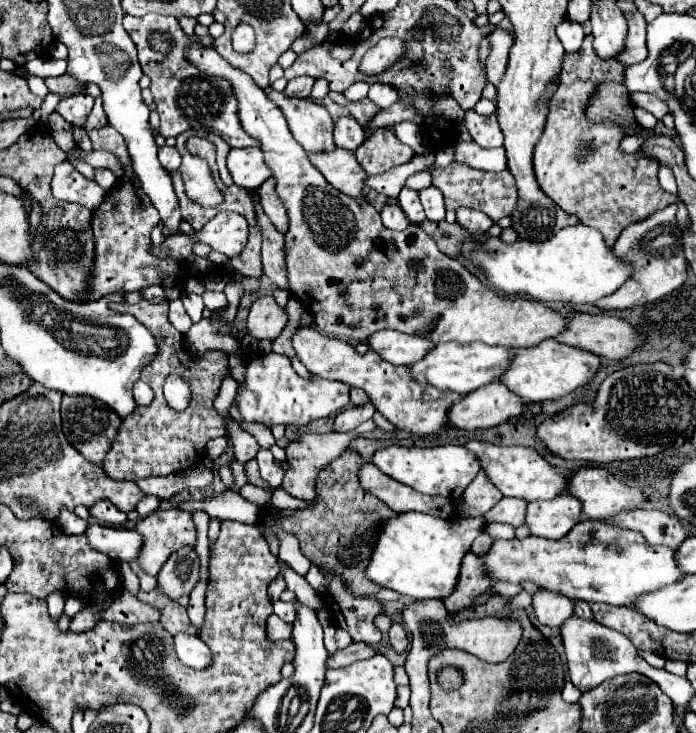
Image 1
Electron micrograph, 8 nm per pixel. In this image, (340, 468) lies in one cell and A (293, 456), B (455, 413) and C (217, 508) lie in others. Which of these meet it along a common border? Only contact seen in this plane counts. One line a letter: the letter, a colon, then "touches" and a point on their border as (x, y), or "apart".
A: touches (323, 467)
B: apart
C: touches (253, 503)

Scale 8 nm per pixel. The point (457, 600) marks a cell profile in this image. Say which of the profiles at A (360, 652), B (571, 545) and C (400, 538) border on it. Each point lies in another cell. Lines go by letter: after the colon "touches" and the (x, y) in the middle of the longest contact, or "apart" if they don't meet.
A: apart
B: touches (486, 569)
C: touches (458, 577)

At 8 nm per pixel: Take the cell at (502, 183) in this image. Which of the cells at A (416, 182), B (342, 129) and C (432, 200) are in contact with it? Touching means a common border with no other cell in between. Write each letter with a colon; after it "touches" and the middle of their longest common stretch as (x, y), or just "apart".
A: touches (431, 177)
B: apart
C: touches (442, 196)

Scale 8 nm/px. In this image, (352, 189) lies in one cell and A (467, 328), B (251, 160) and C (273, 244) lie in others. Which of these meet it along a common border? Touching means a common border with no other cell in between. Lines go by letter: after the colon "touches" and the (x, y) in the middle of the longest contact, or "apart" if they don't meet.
A: touches (330, 183)
B: apart
C: apart

